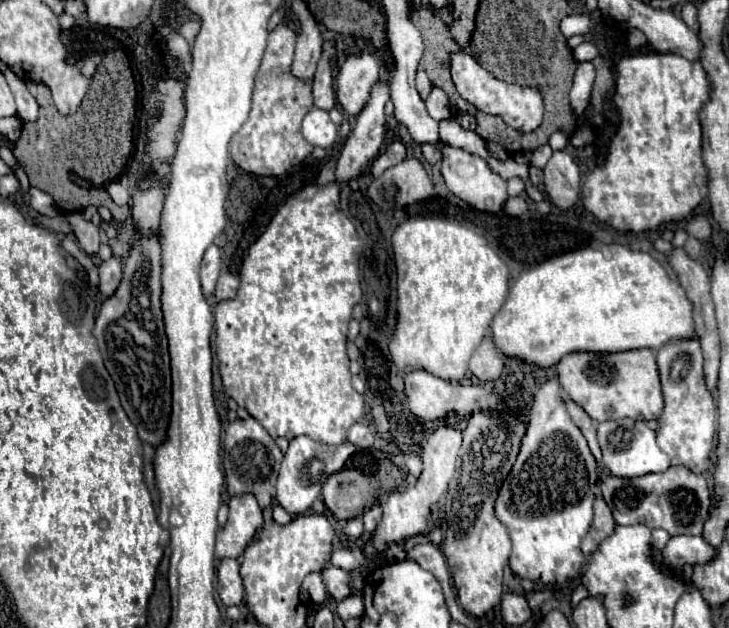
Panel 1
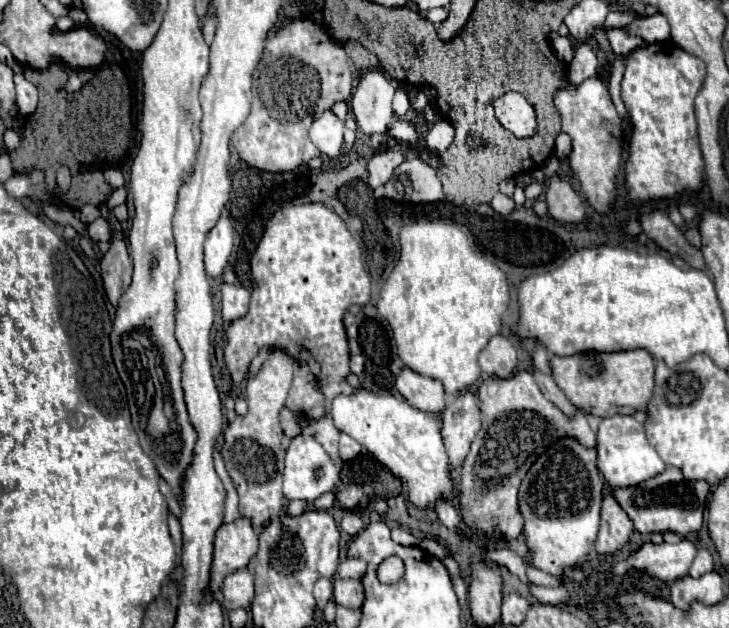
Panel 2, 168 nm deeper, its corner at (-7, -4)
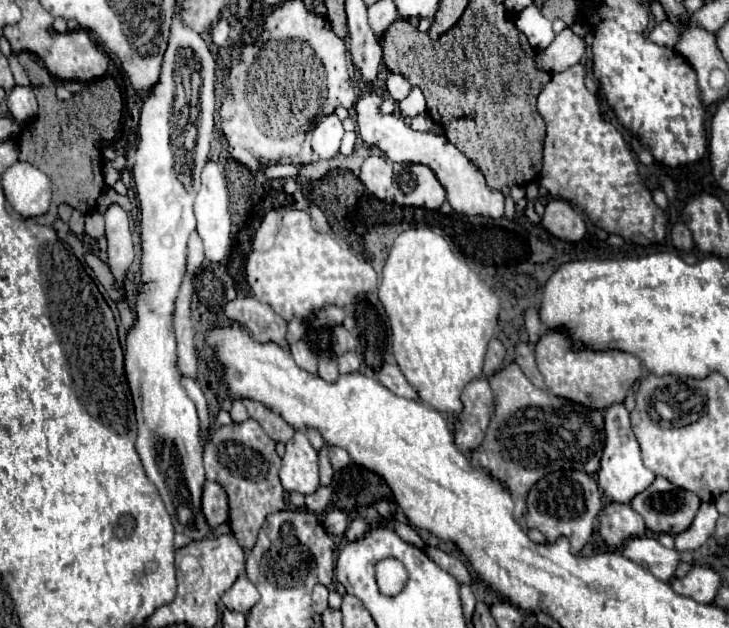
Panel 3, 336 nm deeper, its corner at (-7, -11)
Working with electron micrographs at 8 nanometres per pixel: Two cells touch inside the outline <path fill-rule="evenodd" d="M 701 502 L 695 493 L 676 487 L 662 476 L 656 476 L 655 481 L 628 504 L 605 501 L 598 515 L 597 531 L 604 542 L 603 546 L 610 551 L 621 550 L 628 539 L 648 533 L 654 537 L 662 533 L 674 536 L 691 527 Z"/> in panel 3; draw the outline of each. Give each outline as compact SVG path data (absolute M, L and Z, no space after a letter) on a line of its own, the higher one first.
M656 476L655 481L645 491L638 493L634 499L631 499L628 505L641 516L645 522L647 533L657 537L662 533L674 536L689 529L697 516L701 502L695 493L676 487L662 476Z
M605 501L599 512L597 531L605 549L621 550L628 539L646 536L645 522L630 505Z

